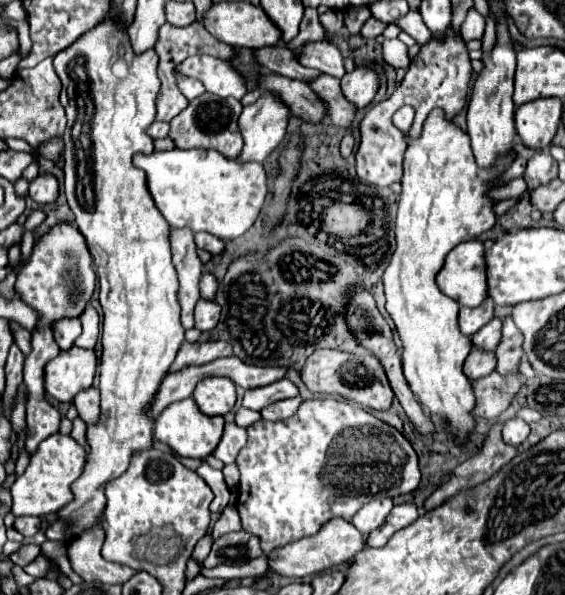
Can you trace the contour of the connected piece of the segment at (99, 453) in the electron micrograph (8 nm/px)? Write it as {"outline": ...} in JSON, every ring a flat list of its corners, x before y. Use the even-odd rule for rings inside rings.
{"outline":[[104,20,102,24,98,24,98,28,92,28,90,32,86,32,86,36,80,36,72,46,68,46,66,50,58,52,54,56,54,70,58,74,58,78,62,80,62,106,66,110,66,116,68,116,68,126,66,126,66,132,64,132,64,142,66,142,66,150,64,150,64,174,66,174,66,198,68,198,68,204,72,208,72,214,74,214,74,224,78,226,78,230,84,234,86,242,88,242,88,248,90,248,90,254,94,258,94,268,96,268,96,274,98,274,98,282,100,282,100,304,102,304,102,312,104,312,104,322,102,322,102,328,104,328,104,334,102,334,102,362,100,362,100,392,102,392,102,402,100,402,100,418,98,422,94,424,88,424,88,430,86,430,86,442,90,446,90,456,86,460,86,466,84,466,84,472,82,476,70,486,72,488,72,494,74,494,74,500,70,504,66,504,64,508,60,508,56,514,60,520,72,521,71,529,68,529,65,534,65,543,69,544,78,538,82,532,86,530,92,530,94,526,100,524,102,516,104,516,104,508,106,508,106,496,104,496,104,486,106,482,110,482,112,478,118,478,122,476,130,462,132,462,132,456,138,454,138,452,144,452,144,450,152,450,152,440,154,440,154,418,150,418,146,412,148,408,152,406,152,402,156,400,156,394,160,390,160,384,162,380,166,378,182,342,184,342,184,328,180,324,180,304,178,304,178,276,176,276,176,268,172,264,172,254,170,254,170,244,168,244,168,230,170,226,166,224,164,216,158,212,158,208,154,206,154,200,148,192,148,186,146,186,146,174,136,168,132,164,132,158,134,154,150,154,154,152,154,146,152,146,152,140,144,134,146,126,150,126,154,122,154,114,156,114,156,106,154,106,154,100,158,96,158,88,160,88,160,80,156,76,156,64,158,64,158,56,154,50,150,52,144,52,144,54,134,54,132,52,132,46,128,42,128,34,118,30,110,20],[122,58,126,60,128,64,128,76,126,78,116,78,112,74,112,64]]}

